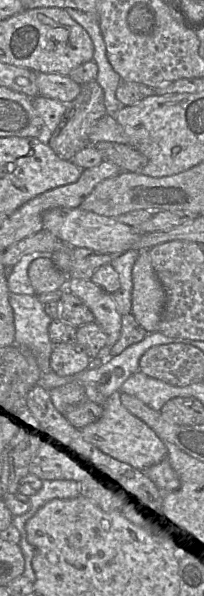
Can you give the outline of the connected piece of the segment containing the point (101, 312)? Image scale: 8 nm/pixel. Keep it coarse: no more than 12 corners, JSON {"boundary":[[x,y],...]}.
{"boundary":[[68,278],[66,291],[79,297],[107,335],[102,364],[119,340],[122,315],[112,294],[90,279]]}

